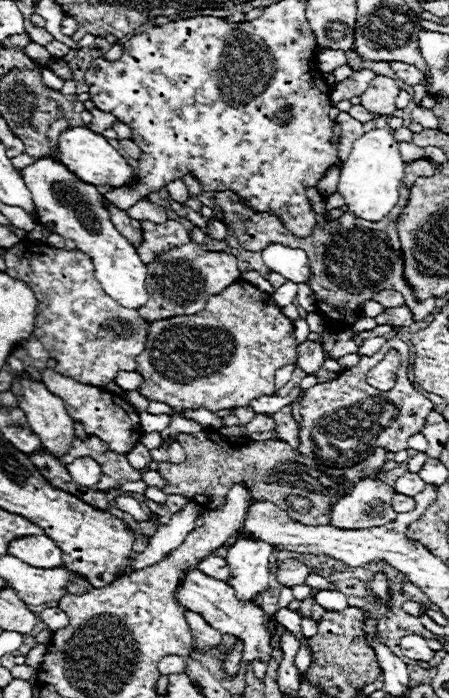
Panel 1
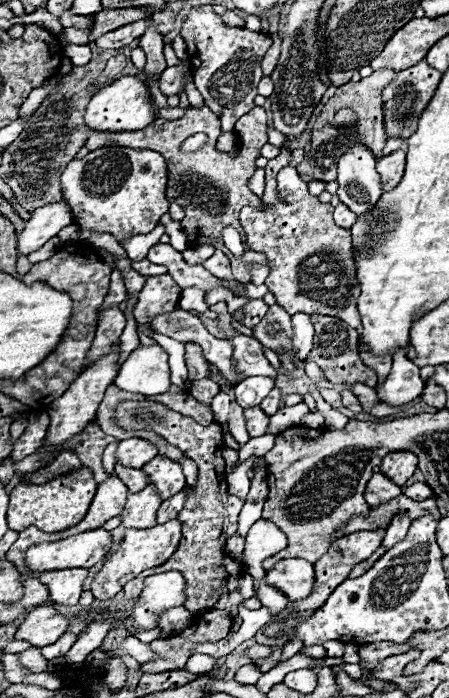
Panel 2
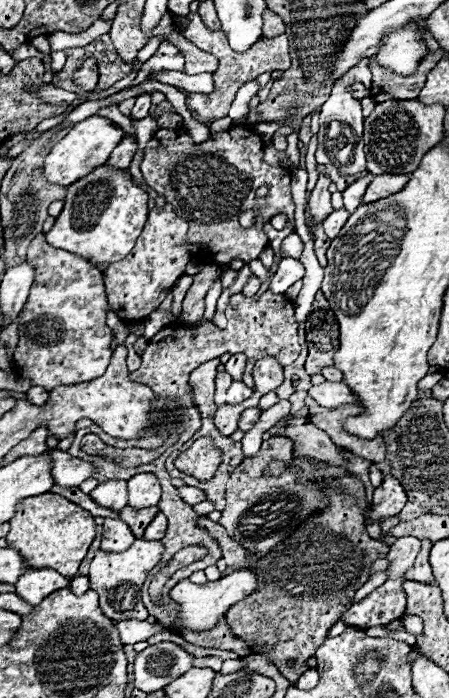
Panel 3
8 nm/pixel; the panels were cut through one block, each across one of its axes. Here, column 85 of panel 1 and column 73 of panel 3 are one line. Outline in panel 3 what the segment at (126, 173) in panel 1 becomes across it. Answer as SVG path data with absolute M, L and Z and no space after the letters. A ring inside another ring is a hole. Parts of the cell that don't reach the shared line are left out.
M90 116L82 122L78 122L46 156L44 160L44 168L42 172L46 174L46 178L54 184L62 184L62 186L70 186L70 182L90 174L90 170L94 170L94 166L102 166L102 162L108 162L112 150L118 146L118 142L126 136L126 132L114 124L112 120L104 118L104 116Z

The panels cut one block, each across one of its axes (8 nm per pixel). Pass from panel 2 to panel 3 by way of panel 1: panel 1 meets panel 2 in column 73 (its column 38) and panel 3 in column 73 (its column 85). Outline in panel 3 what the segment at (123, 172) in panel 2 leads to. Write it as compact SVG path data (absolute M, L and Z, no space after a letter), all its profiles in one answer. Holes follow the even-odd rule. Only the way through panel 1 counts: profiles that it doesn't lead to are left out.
M102 164L68 186L64 208L52 230L46 234L46 242L50 242L54 248L84 256L92 266L98 266L100 262L114 264L126 258L126 254L130 254L134 248L134 242L146 224L146 204L148 194L134 186L132 176L126 170L116 170L108 164Z

